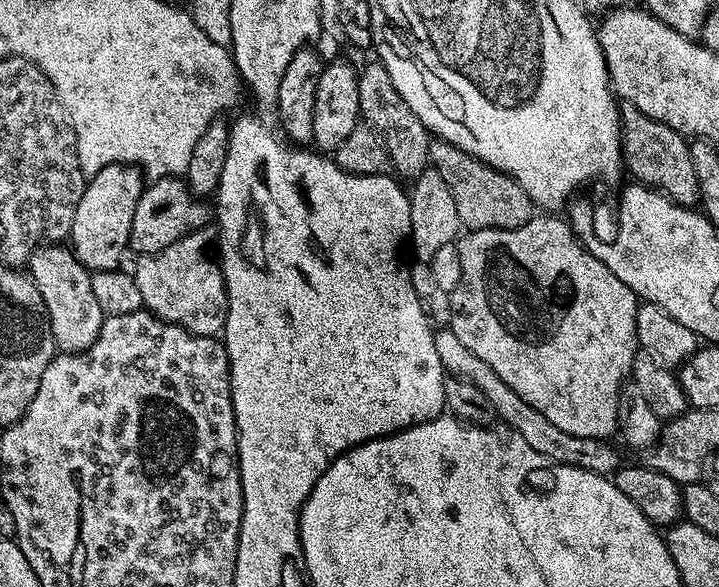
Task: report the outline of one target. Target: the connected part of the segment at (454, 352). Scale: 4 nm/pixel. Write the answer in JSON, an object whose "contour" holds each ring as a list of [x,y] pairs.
{"contour":[[[450,330],[437,331],[434,335],[434,350],[438,350],[438,362],[442,362],[445,373],[459,376],[460,379],[478,386],[478,390],[486,394],[490,406],[494,406],[497,417],[507,427],[522,434],[523,440],[533,450],[538,450],[538,454],[542,454],[555,464],[590,470],[599,476],[611,477],[616,469],[621,467],[620,452],[612,442],[598,438],[578,438],[578,434],[566,434],[566,430],[558,430],[558,426],[554,426],[554,422],[550,422],[546,414],[538,414],[534,406],[522,402],[522,398],[518,398],[518,394],[514,394],[514,390],[510,390],[510,386],[506,386],[506,382],[502,382],[502,378],[498,378],[498,374],[494,374],[494,370],[490,370],[486,362],[482,362],[482,358],[478,358],[478,354],[466,350],[466,346],[458,342],[458,334]]]}

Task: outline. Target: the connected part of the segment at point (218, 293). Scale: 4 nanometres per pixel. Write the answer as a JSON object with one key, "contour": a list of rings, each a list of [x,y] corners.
{"contour":[[[211,227],[197,228],[196,231],[178,238],[166,250],[144,254],[134,269],[135,282],[142,294],[142,304],[159,320],[169,320],[182,326],[196,336],[219,337],[224,330],[228,295],[222,283],[220,266],[208,257],[208,243],[213,243]]]}

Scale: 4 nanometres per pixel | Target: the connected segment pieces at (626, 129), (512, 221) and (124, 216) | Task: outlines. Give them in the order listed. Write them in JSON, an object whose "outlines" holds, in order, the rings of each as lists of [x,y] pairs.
{"outlines":[[[[624,104],[620,122],[622,164],[633,181],[647,184],[663,192],[676,204],[692,206],[700,199],[698,176],[694,174],[694,158],[689,141],[670,126],[642,114],[633,104]]],[[[436,138],[429,143],[428,162],[438,170],[438,174],[442,174],[450,195],[454,197],[460,223],[465,229],[514,230],[518,226],[526,226],[526,222],[532,220],[534,205],[526,190],[522,190],[514,178],[466,154],[466,150],[458,150],[458,146]]],[[[111,164],[94,174],[84,185],[82,202],[78,202],[78,210],[74,210],[74,222],[70,233],[70,247],[76,261],[92,272],[110,271],[120,264],[120,255],[130,244],[130,226],[134,222],[134,206],[138,206],[138,198],[146,187],[146,177],[135,164]]]]}

